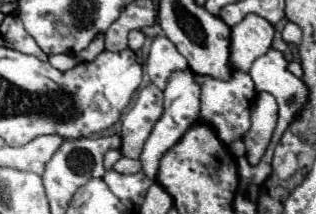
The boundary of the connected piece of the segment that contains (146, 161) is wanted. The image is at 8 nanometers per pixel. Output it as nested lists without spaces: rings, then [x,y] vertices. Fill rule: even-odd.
[[[175,72],[171,78],[169,78],[169,84],[165,88],[165,112],[161,116],[161,120],[153,126],[153,132],[151,136],[147,138],[145,146],[143,146],[143,152],[141,152],[141,166],[143,166],[143,172],[155,180],[157,178],[157,172],[159,172],[159,162],[163,158],[163,154],[179,142],[179,138],[193,126],[193,122],[197,120],[199,116],[199,94],[201,94],[201,88],[199,84],[195,82],[193,74],[191,72]]]

